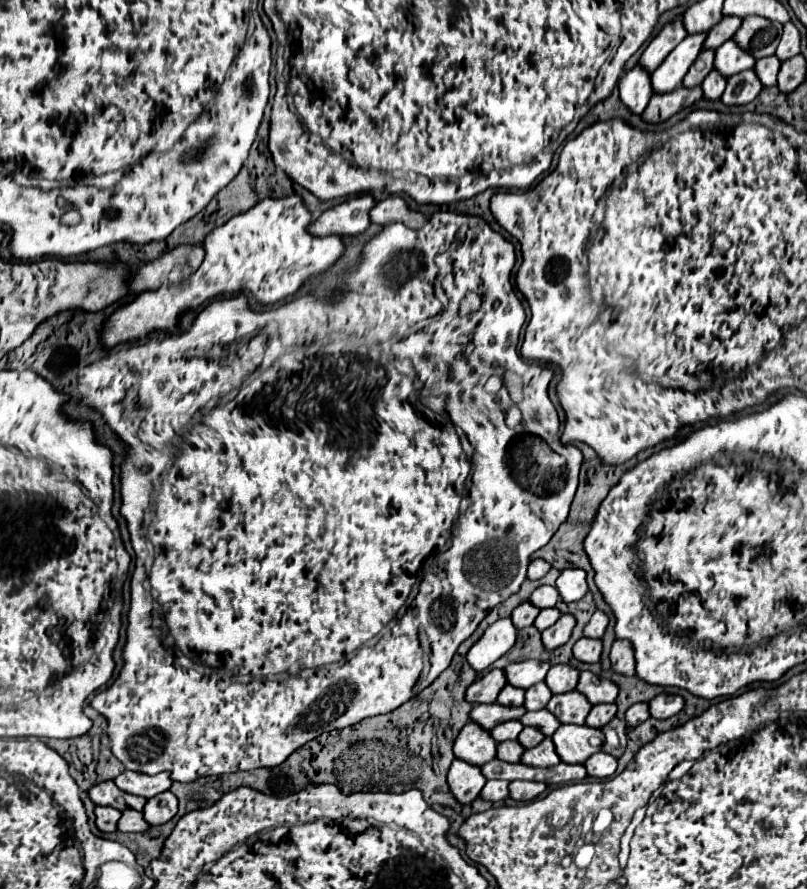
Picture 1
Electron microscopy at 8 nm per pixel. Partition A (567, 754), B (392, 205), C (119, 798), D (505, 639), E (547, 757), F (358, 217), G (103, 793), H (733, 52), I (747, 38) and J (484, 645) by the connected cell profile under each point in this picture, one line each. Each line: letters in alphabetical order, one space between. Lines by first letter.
A
B
C G
D J
E
F
H
I

